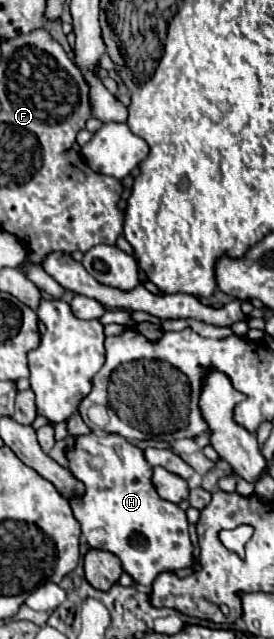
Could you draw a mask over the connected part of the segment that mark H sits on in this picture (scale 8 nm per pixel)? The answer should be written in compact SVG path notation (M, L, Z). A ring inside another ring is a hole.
M90 433L80 435L78 441L66 449L66 457L68 469L86 485L84 497L70 499L70 505L90 547L118 555L122 569L134 583L146 587L150 587L162 571L178 571L190 565L200 569L192 559L186 513L176 503L158 497L150 481L152 469L138 447L124 437Z

